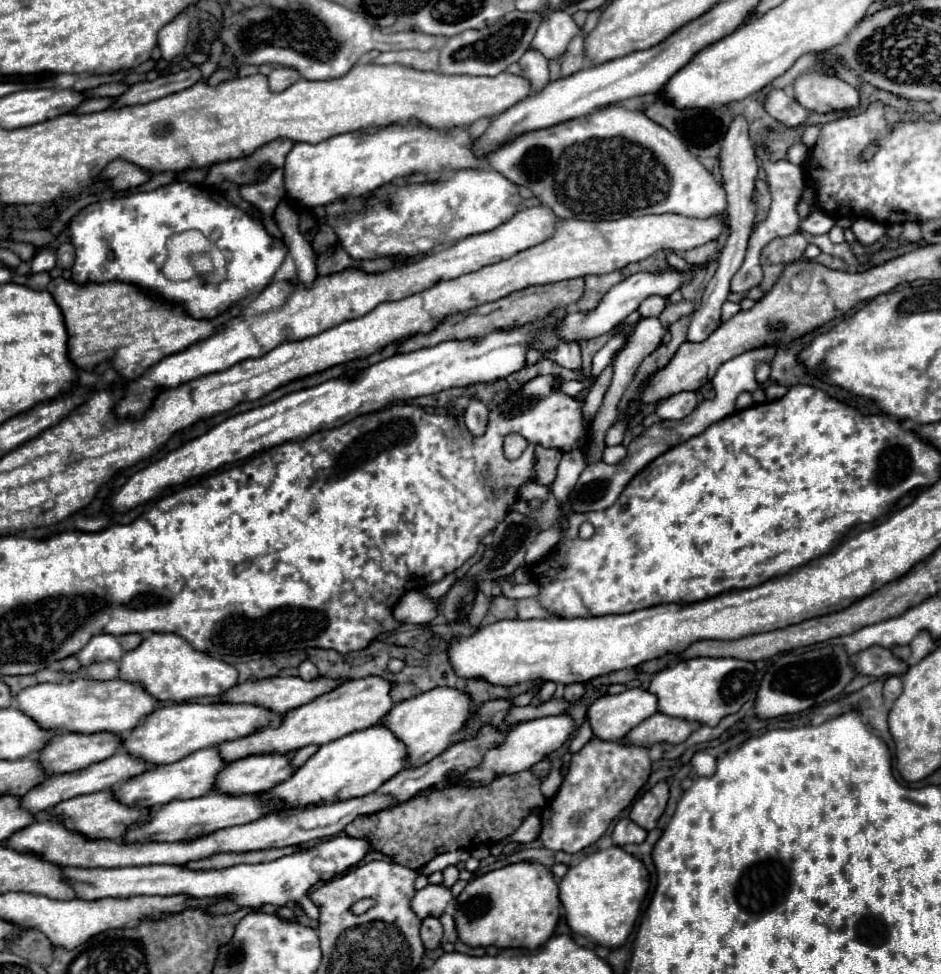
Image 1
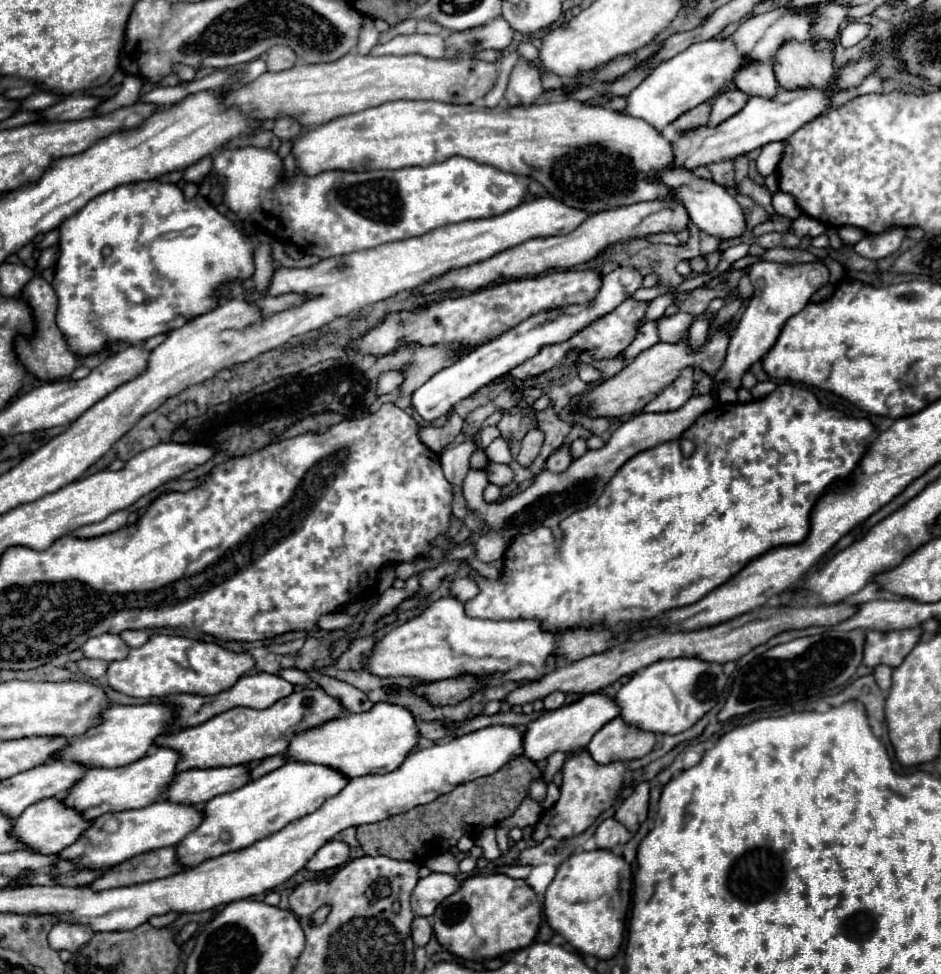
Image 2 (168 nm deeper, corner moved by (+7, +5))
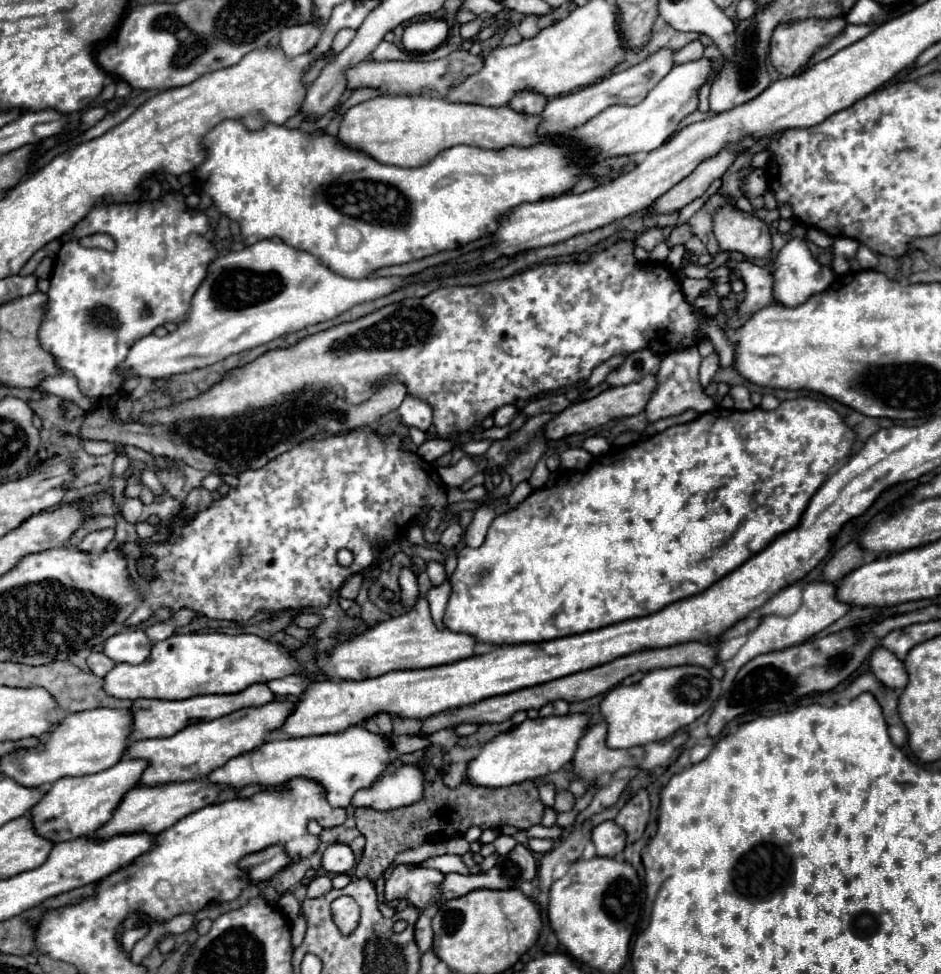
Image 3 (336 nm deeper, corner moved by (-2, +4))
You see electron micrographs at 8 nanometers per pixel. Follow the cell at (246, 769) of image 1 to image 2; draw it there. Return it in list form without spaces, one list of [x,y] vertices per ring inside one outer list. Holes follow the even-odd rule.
[[[228,766],[228,768],[208,768],[208,770],[186,770],[174,776],[166,800],[178,800],[178,804],[202,806],[214,796],[232,792],[250,782],[246,766]]]

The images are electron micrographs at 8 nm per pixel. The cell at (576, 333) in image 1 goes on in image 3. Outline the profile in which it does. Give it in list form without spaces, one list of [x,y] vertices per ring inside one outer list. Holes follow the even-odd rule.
[[[409,395],[399,407],[399,413],[407,427],[419,427],[421,431],[427,431],[433,425],[433,407],[419,397]]]

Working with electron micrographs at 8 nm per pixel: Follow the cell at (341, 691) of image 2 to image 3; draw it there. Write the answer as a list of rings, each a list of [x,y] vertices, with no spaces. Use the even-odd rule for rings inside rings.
[[[377,713],[377,715],[369,717],[369,719],[365,719],[363,727],[371,729],[373,733],[387,733],[387,735],[391,735],[391,719],[389,719],[387,713]]]

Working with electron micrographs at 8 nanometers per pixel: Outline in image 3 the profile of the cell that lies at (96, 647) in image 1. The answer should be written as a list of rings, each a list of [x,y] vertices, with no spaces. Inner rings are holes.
[[[133,629],[129,633],[117,633],[109,637],[103,645],[103,653],[113,659],[115,663],[129,663],[139,665],[147,659],[147,653],[151,651],[151,643],[141,629]]]

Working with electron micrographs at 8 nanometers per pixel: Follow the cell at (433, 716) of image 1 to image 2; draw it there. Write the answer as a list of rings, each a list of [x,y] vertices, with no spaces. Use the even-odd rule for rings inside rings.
[[[374,704],[372,710],[364,714],[342,714],[322,728],[310,728],[310,732],[298,732],[290,738],[290,744],[284,752],[286,760],[324,764],[342,772],[346,778],[368,776],[368,774],[386,774],[396,770],[404,758],[418,744],[420,734],[412,714],[396,704]]]

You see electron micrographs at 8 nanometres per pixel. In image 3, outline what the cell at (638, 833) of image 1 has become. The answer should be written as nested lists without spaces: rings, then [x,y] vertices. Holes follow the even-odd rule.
[[[605,821],[593,829],[593,843],[597,847],[597,855],[613,857],[625,849],[627,835],[625,831],[615,825],[615,821]]]

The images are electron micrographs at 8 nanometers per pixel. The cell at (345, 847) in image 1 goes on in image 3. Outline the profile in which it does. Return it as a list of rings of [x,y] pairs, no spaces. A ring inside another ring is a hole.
[[[335,843],[323,853],[323,869],[329,873],[349,873],[355,867],[355,855],[349,845]]]

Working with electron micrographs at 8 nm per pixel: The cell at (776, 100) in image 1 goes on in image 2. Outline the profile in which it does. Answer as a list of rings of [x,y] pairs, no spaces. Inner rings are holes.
[[[746,64],[746,68],[740,68],[738,76],[734,76],[734,84],[748,96],[772,98],[780,90],[772,64]]]

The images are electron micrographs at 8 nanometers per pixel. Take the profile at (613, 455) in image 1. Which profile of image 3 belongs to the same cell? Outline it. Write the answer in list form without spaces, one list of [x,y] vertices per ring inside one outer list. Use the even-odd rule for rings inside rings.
[[[595,435],[595,437],[587,437],[585,443],[583,443],[583,449],[589,451],[593,457],[599,457],[599,455],[605,455],[609,451],[609,441],[601,435]]]

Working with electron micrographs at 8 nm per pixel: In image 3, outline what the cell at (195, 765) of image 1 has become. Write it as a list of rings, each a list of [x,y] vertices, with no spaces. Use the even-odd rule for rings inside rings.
[[[123,757],[119,765],[105,769],[103,773],[95,773],[87,777],[63,777],[55,781],[47,789],[43,801],[39,801],[39,805],[35,805],[29,811],[37,833],[55,843],[71,841],[75,837],[81,837],[83,833],[95,833],[113,817],[123,797],[141,783],[141,775],[147,767],[149,767],[149,761],[145,759]]]

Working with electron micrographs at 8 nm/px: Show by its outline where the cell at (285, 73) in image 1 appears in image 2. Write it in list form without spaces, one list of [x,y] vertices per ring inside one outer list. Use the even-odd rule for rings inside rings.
[[[270,48],[270,52],[266,54],[266,64],[270,72],[280,72],[280,70],[288,70],[296,64],[296,56],[294,52],[290,52],[290,48]]]

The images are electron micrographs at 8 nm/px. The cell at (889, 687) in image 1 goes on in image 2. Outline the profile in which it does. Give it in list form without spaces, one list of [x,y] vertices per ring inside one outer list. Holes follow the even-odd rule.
[[[880,664],[878,668],[874,668],[874,678],[880,690],[888,690],[892,686],[892,668],[886,668],[884,664]]]

